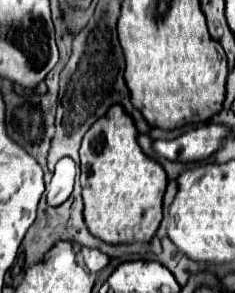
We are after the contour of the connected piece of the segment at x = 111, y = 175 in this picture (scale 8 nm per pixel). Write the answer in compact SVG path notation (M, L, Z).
M120 104L112 106L84 136L80 148L84 220L96 238L108 244L150 242L162 220L162 196L166 190L164 168L148 158L138 142L138 130Z

